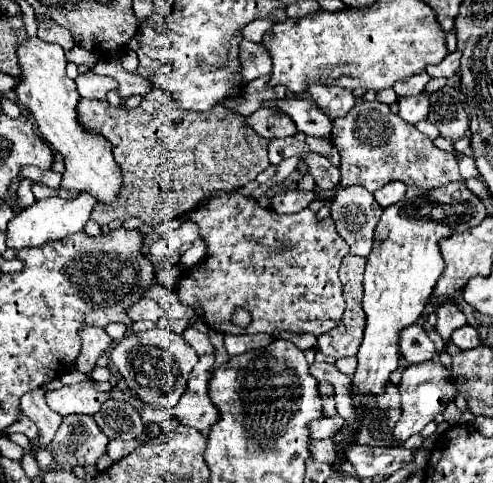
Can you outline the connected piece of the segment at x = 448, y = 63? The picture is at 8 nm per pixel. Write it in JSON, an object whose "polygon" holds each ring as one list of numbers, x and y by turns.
{"polygon":[[456,49,456,51,452,51,452,53,448,53,448,55,442,59,442,63,428,67,426,73,428,73,430,77,452,77,452,75,458,71,458,67,460,67,460,57,462,57,462,55,460,55,460,49]]}

